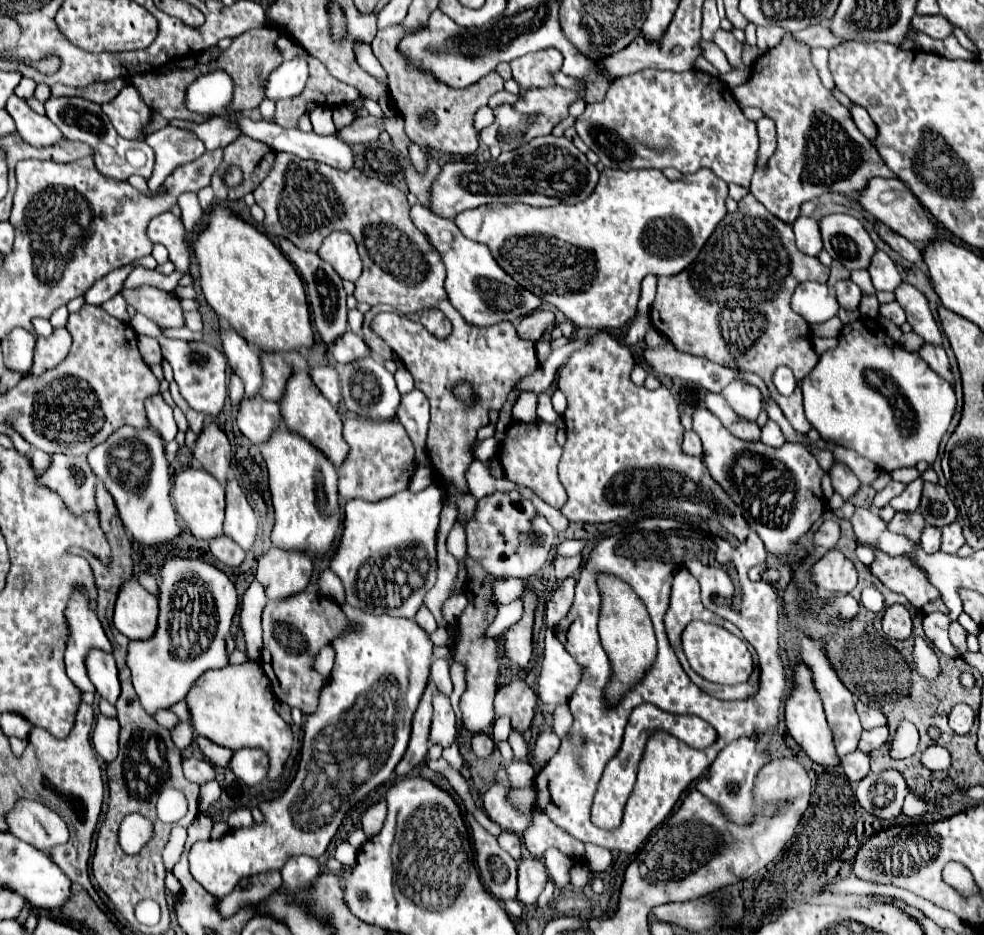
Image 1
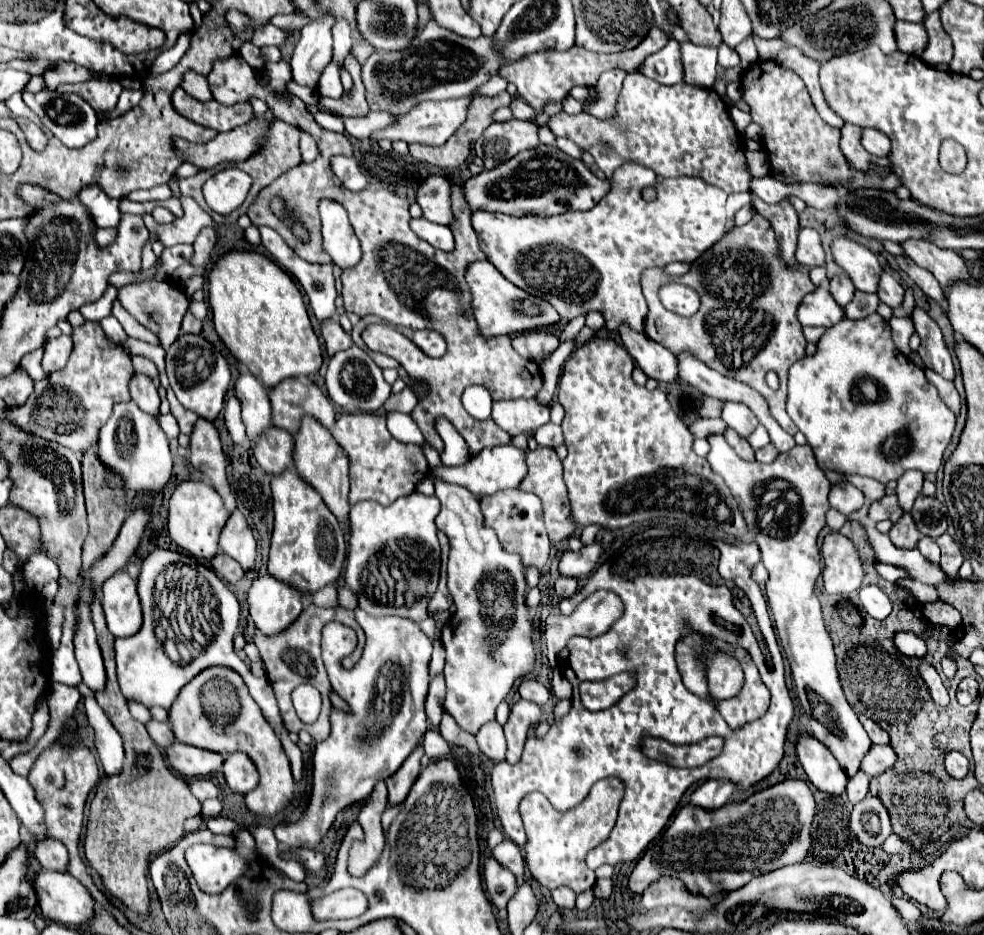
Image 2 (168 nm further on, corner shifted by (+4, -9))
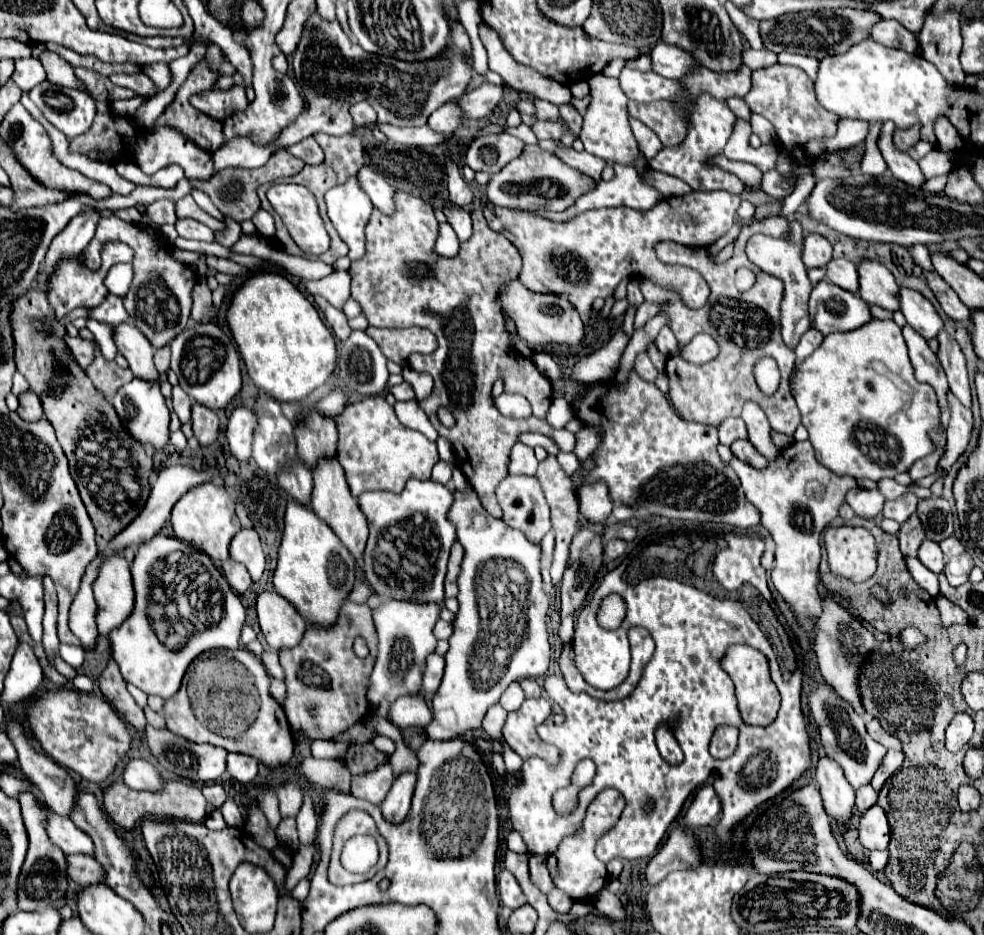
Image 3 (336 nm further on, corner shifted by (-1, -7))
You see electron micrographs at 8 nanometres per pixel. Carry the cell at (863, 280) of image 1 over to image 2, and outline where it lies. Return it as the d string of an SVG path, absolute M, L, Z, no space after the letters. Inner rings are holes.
M855 292L853 300L845 306L847 318L865 318L877 310L879 298L875 294L865 294L865 292Z

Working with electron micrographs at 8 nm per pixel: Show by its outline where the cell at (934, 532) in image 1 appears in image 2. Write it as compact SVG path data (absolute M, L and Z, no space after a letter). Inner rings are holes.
M921 538L917 544L917 550L933 564L939 564L939 546L933 538Z

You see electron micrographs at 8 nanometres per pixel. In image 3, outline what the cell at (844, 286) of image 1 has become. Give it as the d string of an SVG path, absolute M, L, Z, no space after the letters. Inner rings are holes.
M830 260L826 266L826 280L836 286L842 286L842 290L858 294L858 272L850 260Z

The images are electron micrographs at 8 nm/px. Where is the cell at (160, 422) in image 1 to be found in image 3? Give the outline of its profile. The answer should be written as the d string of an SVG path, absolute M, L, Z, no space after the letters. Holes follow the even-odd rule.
M120 324L114 328L118 352L124 354L132 374L146 382L158 382L158 370L152 362L152 346L134 324Z

